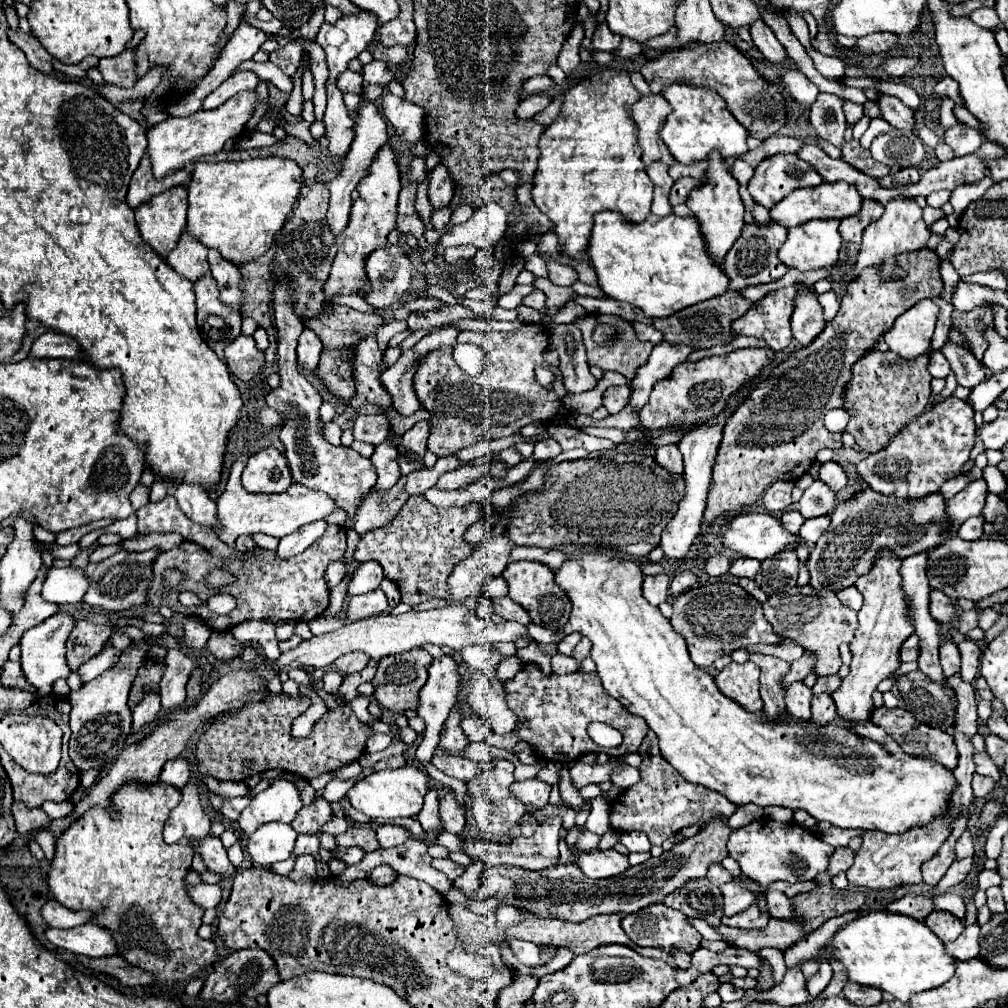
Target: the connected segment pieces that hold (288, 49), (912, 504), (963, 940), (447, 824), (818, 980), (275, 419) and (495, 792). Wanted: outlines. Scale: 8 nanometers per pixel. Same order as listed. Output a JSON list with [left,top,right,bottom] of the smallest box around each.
[[270,38,304,76],[806,488,950,592],[944,924,980,962],[440,790,466,834],[806,960,832,996],[260,406,282,428],[468,760,526,842]]

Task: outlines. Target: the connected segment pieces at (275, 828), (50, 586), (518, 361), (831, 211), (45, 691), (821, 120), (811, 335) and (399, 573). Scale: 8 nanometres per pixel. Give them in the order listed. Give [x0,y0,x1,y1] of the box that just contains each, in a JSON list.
[[246,824,296,868],[42,566,88,604],[414,324,568,456],[770,182,862,228],[20,612,74,696],[810,94,846,148],[792,284,826,346],[356,496,480,606]]

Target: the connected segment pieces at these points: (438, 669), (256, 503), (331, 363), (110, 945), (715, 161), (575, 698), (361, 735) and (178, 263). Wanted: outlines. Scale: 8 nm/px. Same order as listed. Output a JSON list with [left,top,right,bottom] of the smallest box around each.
[[416,656,460,762],[216,454,336,546],[318,346,356,404],[46,924,118,958],[686,152,744,264],[504,664,650,764],[198,694,372,780],[166,232,208,282]]

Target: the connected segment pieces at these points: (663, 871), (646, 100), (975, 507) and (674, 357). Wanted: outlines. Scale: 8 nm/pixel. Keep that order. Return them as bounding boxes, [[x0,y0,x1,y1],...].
[[496,818,730,922],[632,96,676,168],[948,478,988,528],[628,342,694,410]]

